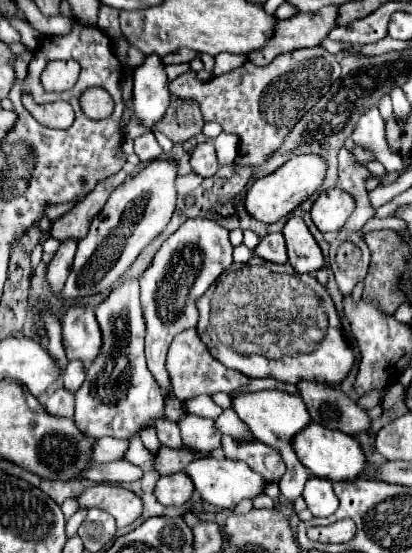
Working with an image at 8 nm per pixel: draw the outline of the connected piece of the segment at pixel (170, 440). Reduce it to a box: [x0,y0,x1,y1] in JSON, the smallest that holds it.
[156,419,186,447]

